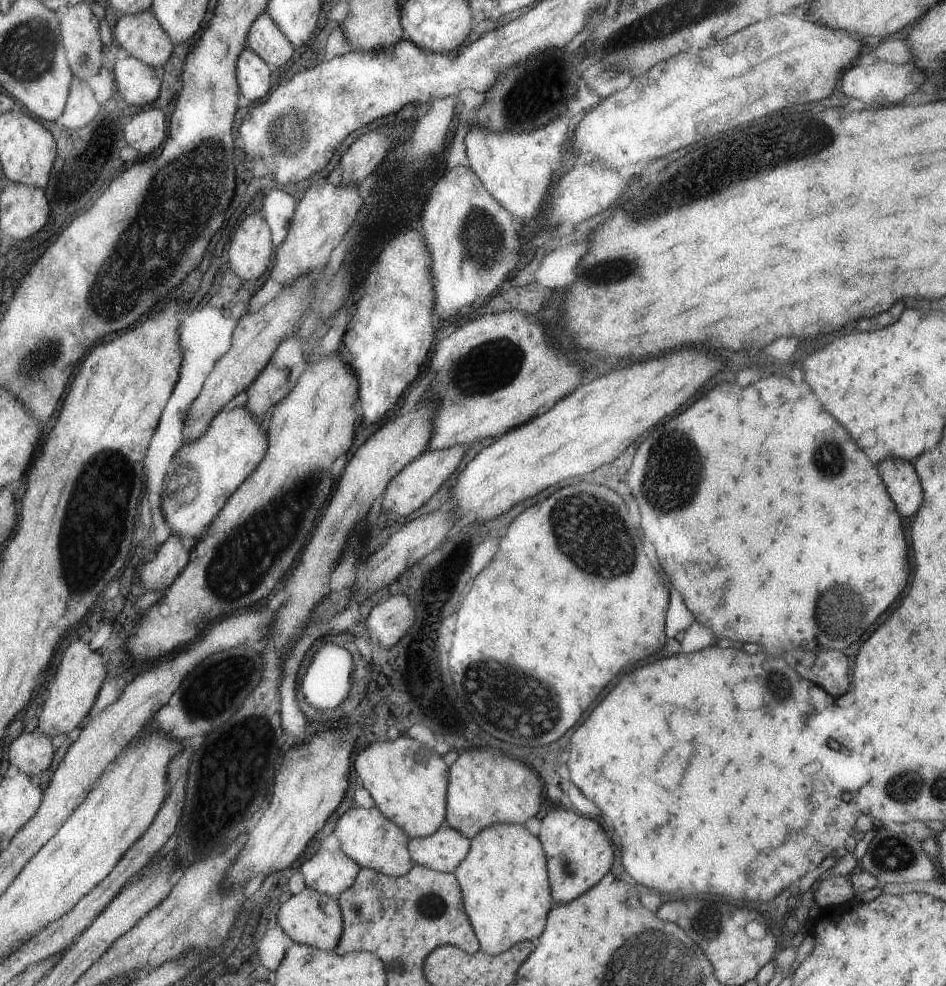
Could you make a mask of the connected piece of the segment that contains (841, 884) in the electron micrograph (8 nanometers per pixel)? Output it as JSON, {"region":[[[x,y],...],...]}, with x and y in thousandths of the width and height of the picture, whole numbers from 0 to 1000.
{"region":[[[895,887],[872,890],[866,895],[858,909],[866,920],[894,917],[906,911]]]}

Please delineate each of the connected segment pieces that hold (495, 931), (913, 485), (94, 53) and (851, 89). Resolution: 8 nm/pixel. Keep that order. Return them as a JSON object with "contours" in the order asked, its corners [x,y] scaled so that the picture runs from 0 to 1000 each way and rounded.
{"contours":[[[[522,836],[508,841],[497,850],[492,870],[483,876],[479,886],[486,899],[488,916],[496,937],[507,957],[507,963],[516,969],[526,969],[551,954],[568,951],[576,939],[576,931],[585,918],[577,881],[577,868],[573,856],[553,837]]],[[[939,465],[936,469],[928,470],[926,474],[938,499],[948,511],[950,521],[963,523],[974,511],[974,493],[964,469],[961,471],[960,467]]],[[[81,3],[71,7],[61,20],[64,45],[76,75],[90,82],[107,69],[105,21],[96,13],[94,4]]],[[[925,62],[916,66],[904,66],[893,70],[889,79],[891,95],[896,99],[906,99],[915,105],[916,110],[930,110],[938,102],[947,102],[948,105],[959,97],[969,92],[978,84],[976,74],[963,63],[946,66],[933,62]]]]}

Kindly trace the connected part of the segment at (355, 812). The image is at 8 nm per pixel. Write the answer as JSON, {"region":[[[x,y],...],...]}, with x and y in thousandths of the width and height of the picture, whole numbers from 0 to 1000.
{"region":[[[375,817],[358,830],[352,845],[359,855],[359,861],[381,879],[394,881],[411,889],[421,889],[430,886],[438,877],[430,860],[432,848],[407,830],[396,817],[388,820]]]}

